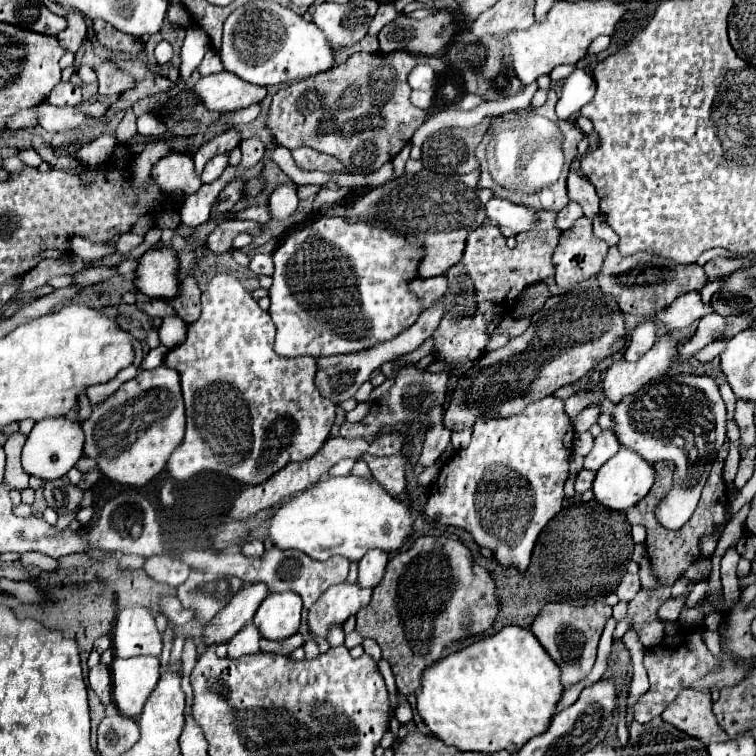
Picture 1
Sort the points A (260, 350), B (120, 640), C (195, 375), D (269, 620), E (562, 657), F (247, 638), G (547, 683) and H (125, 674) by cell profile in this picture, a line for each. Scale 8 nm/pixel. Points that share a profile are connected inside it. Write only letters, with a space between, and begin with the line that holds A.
A C
B
D
E
F
G
H

